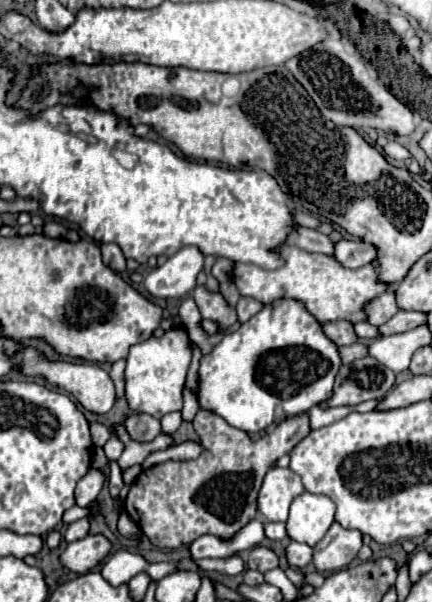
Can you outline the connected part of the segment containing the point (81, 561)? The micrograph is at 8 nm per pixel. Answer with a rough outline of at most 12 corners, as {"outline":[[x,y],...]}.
{"outline":[[103,535],[69,543],[59,561],[83,575],[101,563],[111,543]]}

